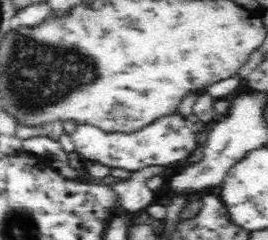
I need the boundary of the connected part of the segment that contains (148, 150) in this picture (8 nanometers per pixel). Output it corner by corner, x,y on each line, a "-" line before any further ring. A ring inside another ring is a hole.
176,111
156,119
135,133
108,133
94,125
79,124
71,134
74,149
79,157
87,163
92,161
104,167
124,169
134,172
150,165
168,166
176,162
184,163
190,154
199,146
197,135
186,127
185,115

